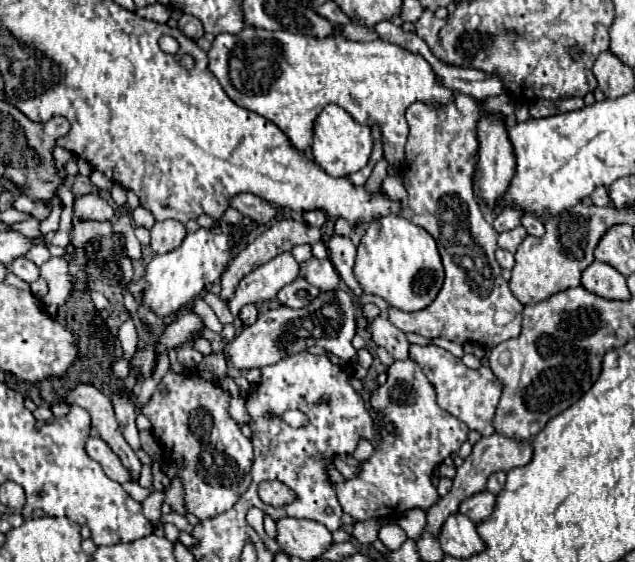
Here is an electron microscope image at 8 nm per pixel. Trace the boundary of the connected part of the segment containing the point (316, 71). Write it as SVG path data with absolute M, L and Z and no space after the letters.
M244 27L236 35L216 35L208 59L208 69L216 75L226 95L236 105L278 125L298 151L312 145L316 117L326 105L336 103L360 125L378 125L382 129L384 157L390 165L400 167L408 139L406 109L416 101L436 107L454 103L454 91L442 85L422 55L380 39L358 43L340 35L318 39L290 31Z

